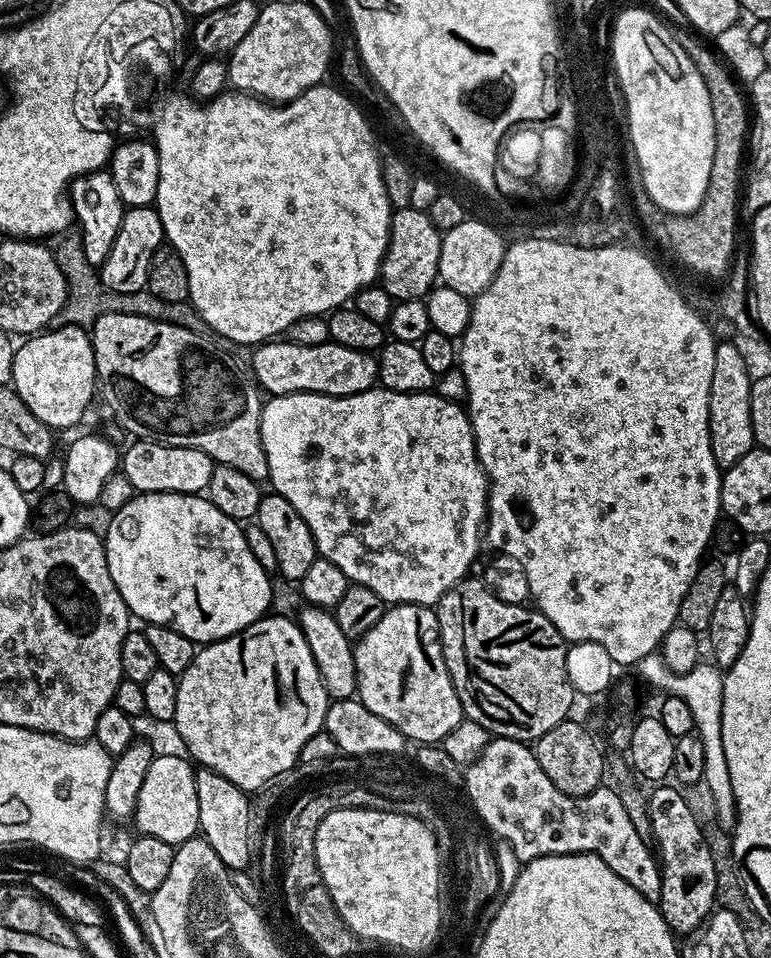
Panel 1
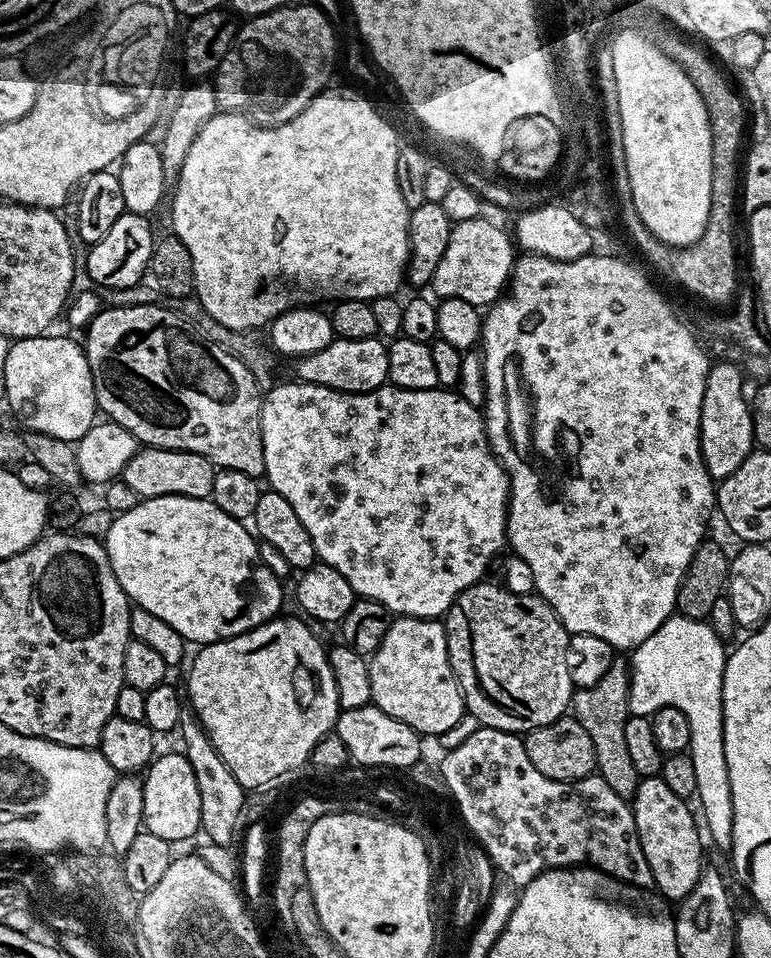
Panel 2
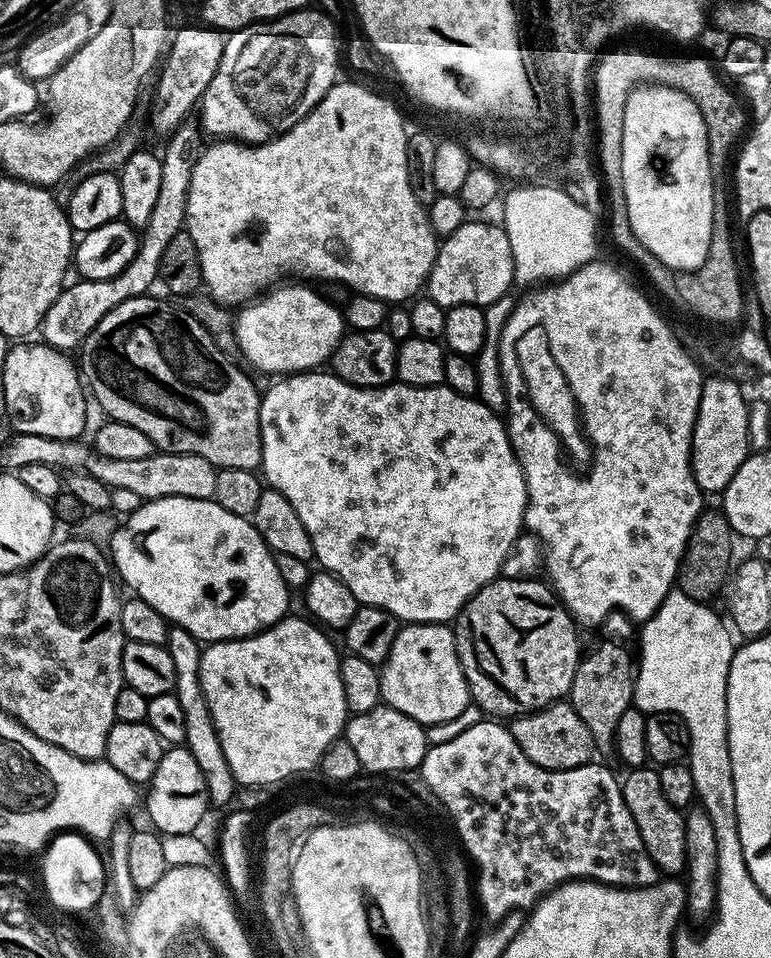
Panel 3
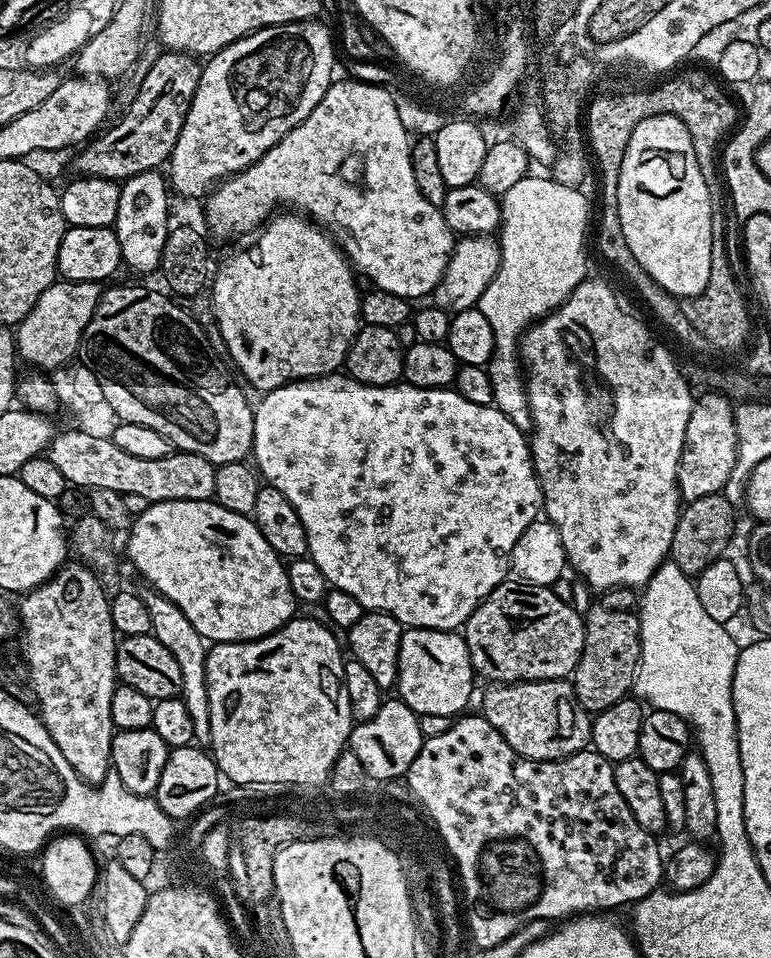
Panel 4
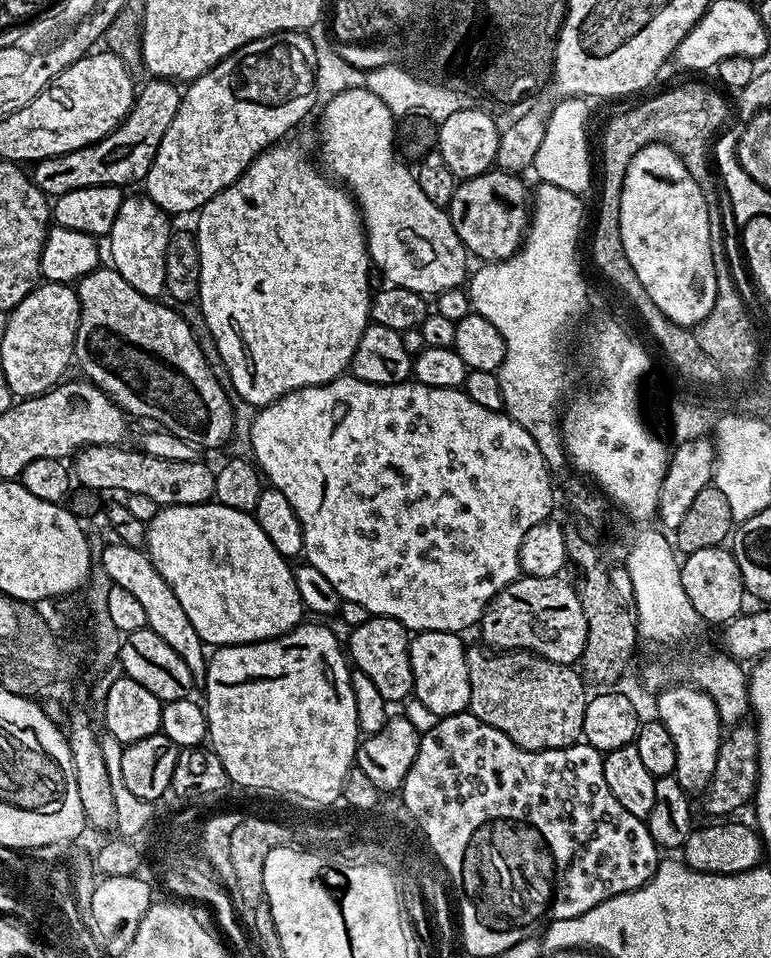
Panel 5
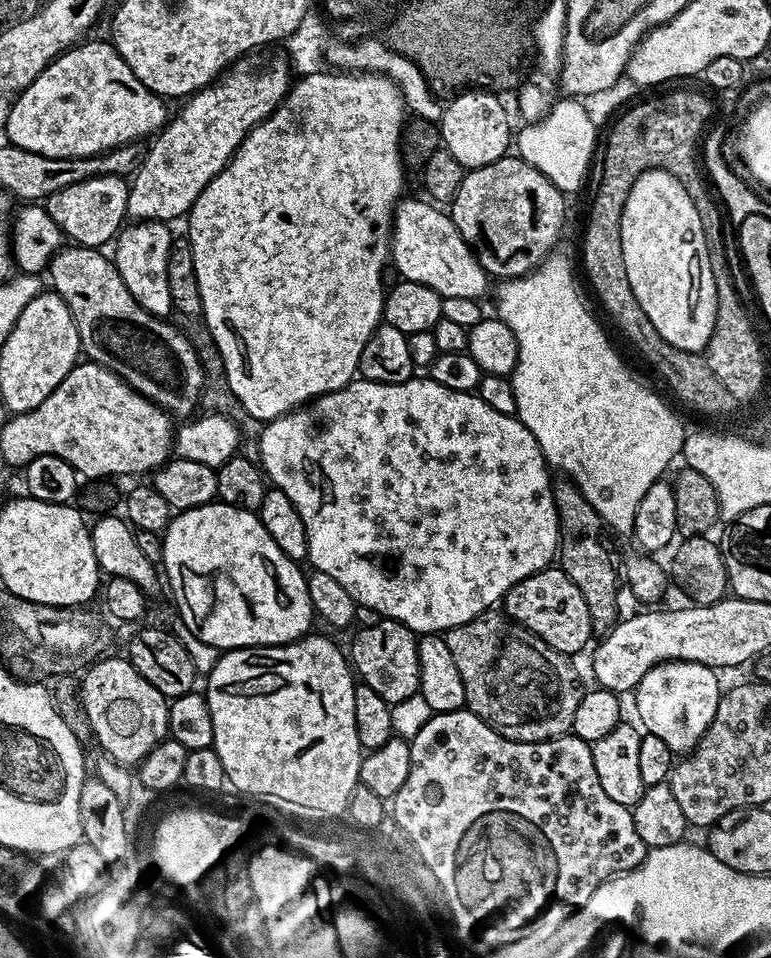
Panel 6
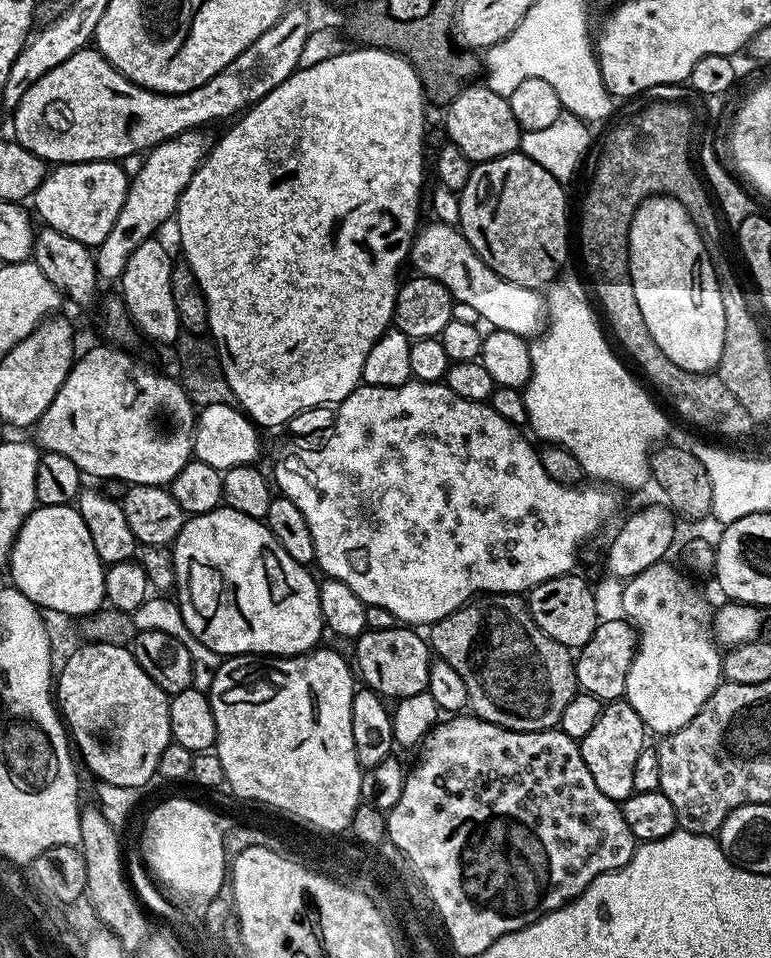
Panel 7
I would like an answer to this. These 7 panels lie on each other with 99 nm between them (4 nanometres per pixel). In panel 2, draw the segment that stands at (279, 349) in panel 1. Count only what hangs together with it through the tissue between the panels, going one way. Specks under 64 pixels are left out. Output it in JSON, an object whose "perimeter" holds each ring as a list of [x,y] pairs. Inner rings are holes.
{"perimeter":[[[379,335],[370,338],[333,338],[322,350],[295,361],[297,381],[333,388],[339,392],[372,392],[388,384],[388,344]]]}

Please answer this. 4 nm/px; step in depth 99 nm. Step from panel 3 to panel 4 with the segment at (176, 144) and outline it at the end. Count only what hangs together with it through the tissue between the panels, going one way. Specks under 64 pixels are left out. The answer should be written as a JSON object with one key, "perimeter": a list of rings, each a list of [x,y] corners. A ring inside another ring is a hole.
{"perimeter":[[[57,279],[46,291],[38,298],[38,302],[34,302],[34,306],[30,310],[30,314],[26,314],[26,318],[21,320],[14,328],[14,352],[17,357],[20,356],[28,364],[33,364],[33,369],[53,370],[61,365],[69,363],[77,355],[80,339],[86,330],[86,326],[90,322],[90,318],[94,314],[94,310],[100,301],[102,288],[95,280],[66,280]]]}

